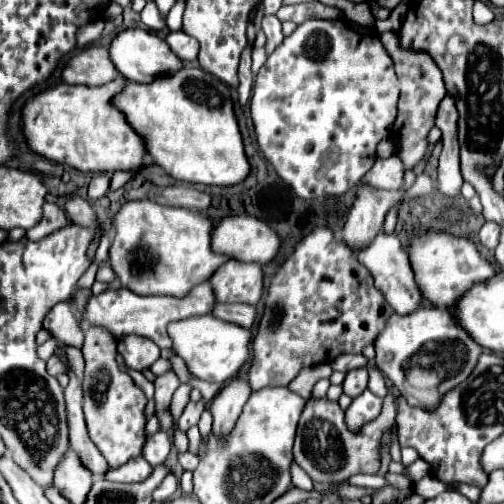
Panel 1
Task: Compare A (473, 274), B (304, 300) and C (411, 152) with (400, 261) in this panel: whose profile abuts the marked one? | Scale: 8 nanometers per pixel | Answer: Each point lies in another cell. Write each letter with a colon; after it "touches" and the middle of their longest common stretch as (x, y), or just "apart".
A: touches (415, 277)
B: touches (374, 284)
C: apart

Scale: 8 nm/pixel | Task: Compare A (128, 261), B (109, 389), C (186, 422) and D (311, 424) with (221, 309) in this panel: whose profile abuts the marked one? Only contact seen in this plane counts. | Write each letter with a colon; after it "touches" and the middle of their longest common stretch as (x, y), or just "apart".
A: apart
B: apart
C: apart
D: apart

